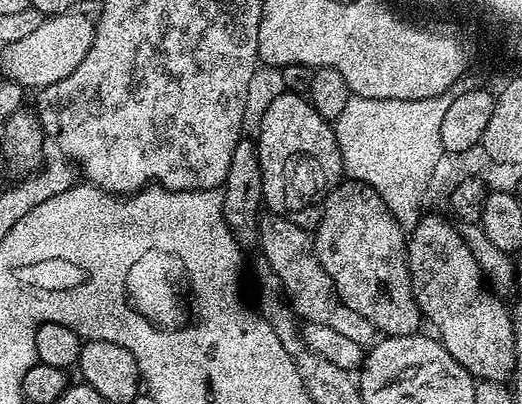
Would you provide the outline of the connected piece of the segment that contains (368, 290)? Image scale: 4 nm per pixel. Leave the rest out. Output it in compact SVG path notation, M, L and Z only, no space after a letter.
M353 180L338 185L342 184L326 198L318 231L312 234L314 253L324 272L333 280L341 302L352 308L352 312L363 314L375 331L391 338L417 335L424 315L410 288L410 269L406 263L407 231L372 187Z

